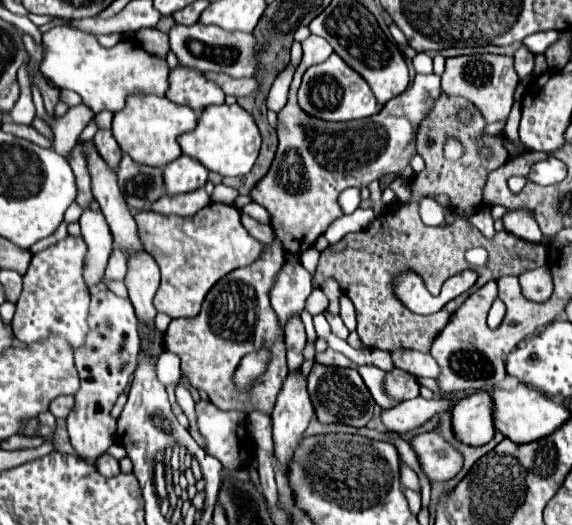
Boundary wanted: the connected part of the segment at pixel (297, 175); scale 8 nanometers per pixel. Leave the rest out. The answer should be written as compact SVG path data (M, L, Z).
M309 35L301 45L303 59L295 71L289 101L279 111L277 119L279 147L275 159L269 173L251 189L251 199L269 211L275 239L279 239L283 251L299 255L311 249L335 221L335 213L339 211L337 197L343 189L367 187L373 179L379 179L385 173L403 173L407 175L405 179L413 175L409 159L415 155L417 125L429 113L433 101L441 93L439 77L435 73L415 75L407 91L387 101L381 111L369 119L331 123L309 117L299 107L297 100L301 77L311 65L325 61L333 53L333 47L317 35Z

